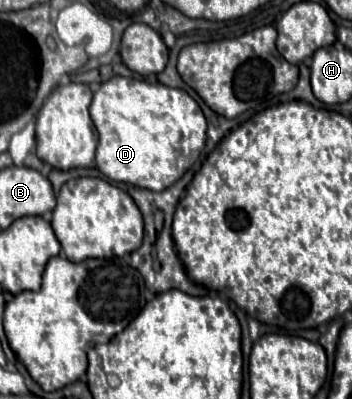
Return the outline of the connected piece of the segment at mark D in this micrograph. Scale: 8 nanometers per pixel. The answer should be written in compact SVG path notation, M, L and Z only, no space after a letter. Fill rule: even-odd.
M111 77L95 91L91 119L99 131L95 167L117 183L163 191L179 181L199 159L207 141L207 121L183 91L135 77Z

